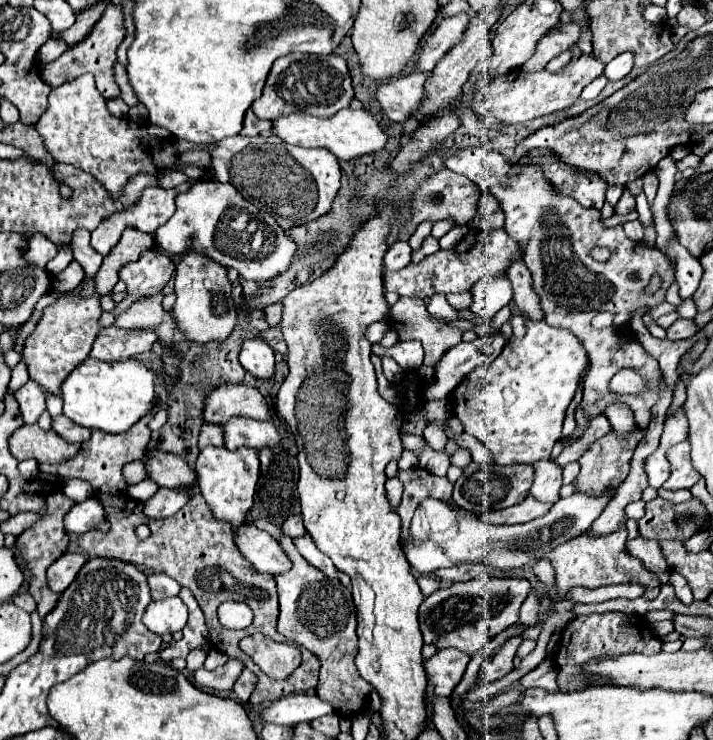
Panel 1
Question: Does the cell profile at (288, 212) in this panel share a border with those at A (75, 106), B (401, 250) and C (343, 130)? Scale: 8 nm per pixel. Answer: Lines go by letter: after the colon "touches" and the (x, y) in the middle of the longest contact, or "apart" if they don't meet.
A: touches (211, 161)
B: apart
C: touches (306, 146)

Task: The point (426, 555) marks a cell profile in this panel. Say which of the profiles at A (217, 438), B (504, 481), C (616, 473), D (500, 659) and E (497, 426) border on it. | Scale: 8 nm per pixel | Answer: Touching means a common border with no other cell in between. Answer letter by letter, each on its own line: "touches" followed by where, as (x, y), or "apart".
A: apart
B: touches (470, 512)
C: touches (594, 491)
D: apart
E: apart

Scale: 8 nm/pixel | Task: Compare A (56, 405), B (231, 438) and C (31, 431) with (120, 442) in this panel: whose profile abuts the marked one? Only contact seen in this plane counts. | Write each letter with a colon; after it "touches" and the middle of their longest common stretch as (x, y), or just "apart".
A: apart
B: apart
C: touches (64, 461)

